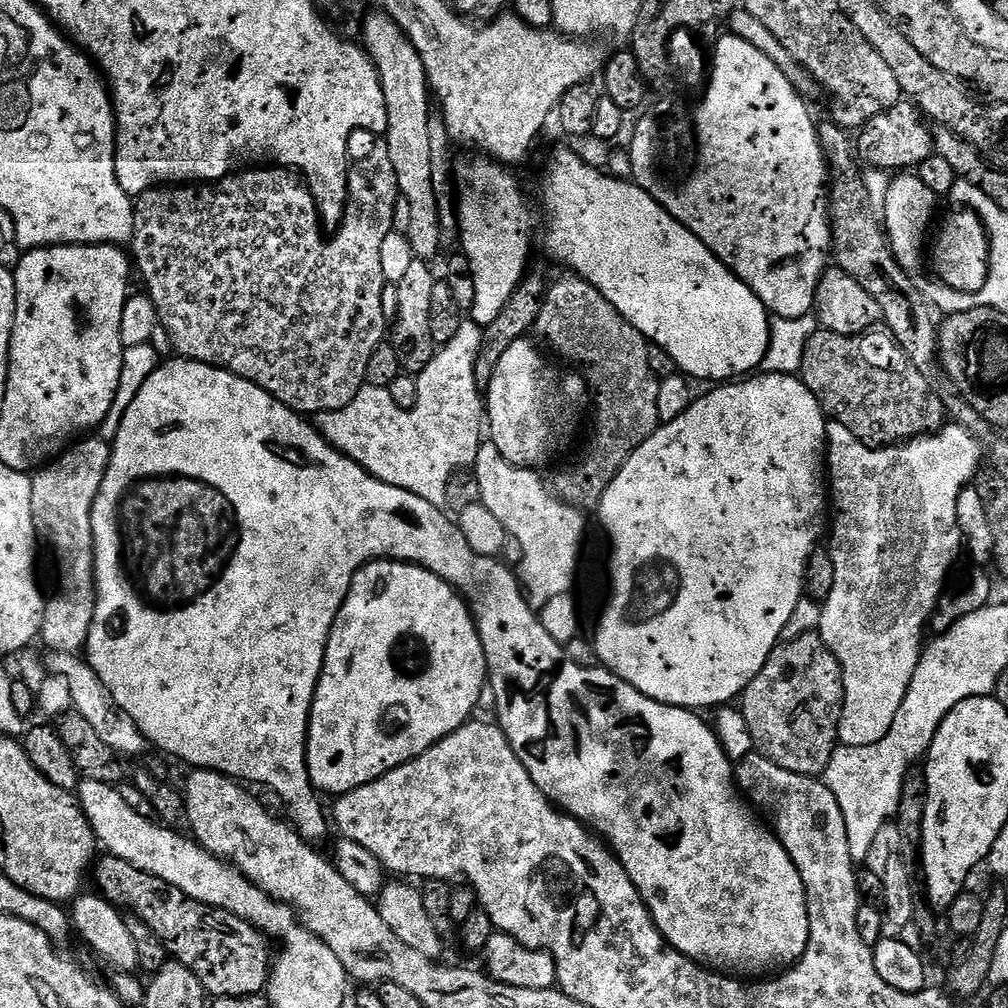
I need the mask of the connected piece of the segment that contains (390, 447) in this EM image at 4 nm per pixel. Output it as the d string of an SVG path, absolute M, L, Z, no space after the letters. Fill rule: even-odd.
M468 318L461 323L458 334L450 338L450 342L443 345L434 359L418 373L420 397L413 408L400 408L387 388L365 383L354 402L342 406L342 410L315 413L314 427L339 452L358 462L358 466L362 466L374 478L390 486L410 490L410 494L426 498L426 502L436 508L447 509L446 482L450 482L455 472L471 469L475 465L478 450L484 442L482 434L484 435L486 404L476 381L476 360L480 357L483 337L483 327L475 320Z

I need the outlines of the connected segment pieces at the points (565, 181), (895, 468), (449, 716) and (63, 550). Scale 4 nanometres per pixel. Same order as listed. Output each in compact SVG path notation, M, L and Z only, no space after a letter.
M560 148L552 156L552 161L548 164L548 173L544 176L544 208L548 211L548 252L560 264L565 264L565 269L580 275L583 280L588 280L590 286L594 286L651 343L658 345L662 350L670 354L670 358L676 363L677 369L683 375L696 380L716 380L712 382L732 382L737 378L747 377L755 373L763 365L764 355L770 342L770 313L762 306L762 302L750 290L750 286L743 284L729 268L718 259L708 247L702 243L689 228L683 228L670 213L666 211L664 205L660 203L655 195L651 196L644 188L639 188L636 182L629 180L619 180L607 171L596 169L592 164L584 164L584 160L576 152L571 152L568 148Z
M835 422L829 423L828 426L828 443L826 445L826 480L830 485L830 532L832 528L832 537L828 540L826 551L830 562L834 566L834 586L830 590L830 594L822 602L820 609L820 627L818 634L826 642L826 646L834 654L834 658L838 658L840 669L844 675L844 714L840 718L840 738L839 743L846 748L853 748L854 746L874 746L874 742L882 742L882 738L886 738L886 734L890 734L890 726L894 726L894 714L898 714L898 706L902 706L902 698L906 698L906 690L910 690L910 678L914 678L914 670L920 661L920 654L925 647L926 639L924 640L924 626L929 625L930 619L933 617L934 611L939 605L942 597L945 595L944 583L948 580L948 571L956 564L956 555L961 555L962 541L960 538L960 527L956 525L956 499L960 491L969 487L975 481L977 472L982 467L982 444L973 433L968 432L961 424L955 422L945 423L944 427L938 432L931 433L919 438L909 439L907 442L897 442L888 445L886 448L870 448L868 445L862 443L858 438L854 438L854 434L850 434L850 430L846 430L846 426L837 424Z
M371 560L356 571L352 585L340 612L336 616L334 626L330 630L330 638L324 655L324 665L320 671L320 681L316 683L316 697L312 699L312 714L308 718L308 777L312 780L312 787L324 792L343 794L353 792L358 786L366 786L378 778L385 776L390 770L410 762L421 756L430 746L434 746L446 734L458 730L463 724L473 719L472 712L481 703L489 683L488 659L476 629L476 622L472 619L464 597L447 584L442 578L435 576L419 564L409 564L402 560Z
M96 434L84 439L73 443L67 451L43 465L32 476L32 509L36 535L39 543L48 547L48 560L52 563L53 574L56 575L56 589L52 596L50 592L44 606L42 640L49 644L49 649L58 652L79 653L87 645L90 626L96 613L96 582L92 567L92 507L102 486L102 478L106 478L112 446L109 441L100 439Z

